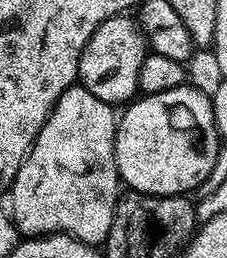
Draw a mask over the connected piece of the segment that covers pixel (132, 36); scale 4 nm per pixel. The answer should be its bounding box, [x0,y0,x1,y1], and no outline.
[78,16,146,104]

